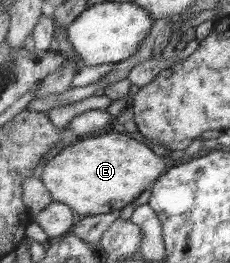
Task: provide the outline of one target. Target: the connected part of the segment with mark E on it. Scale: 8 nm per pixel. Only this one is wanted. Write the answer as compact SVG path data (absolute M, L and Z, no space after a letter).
M117 127L79 138L76 144L61 146L54 151L42 164L40 180L47 186L54 202L68 205L76 214L96 216L96 214L110 214L122 210L134 202L146 188L152 186L158 176L166 172L166 164L162 153L154 154L146 144L138 142L138 138L130 138L130 134Z

